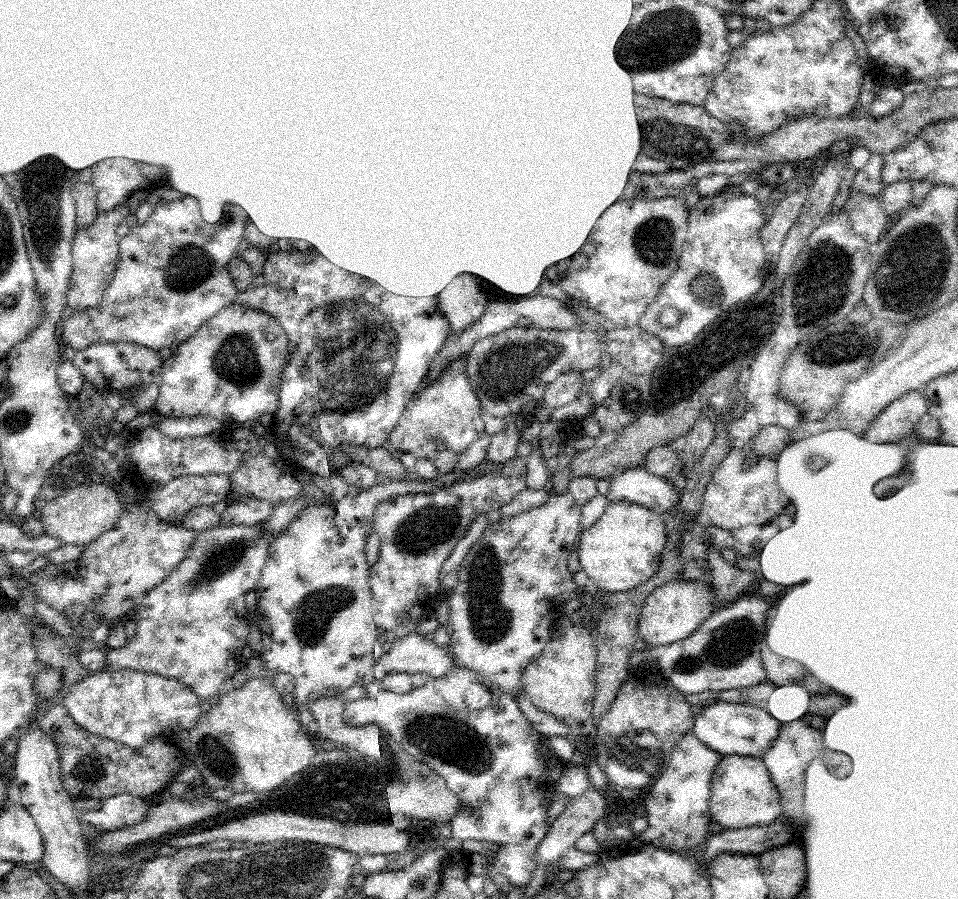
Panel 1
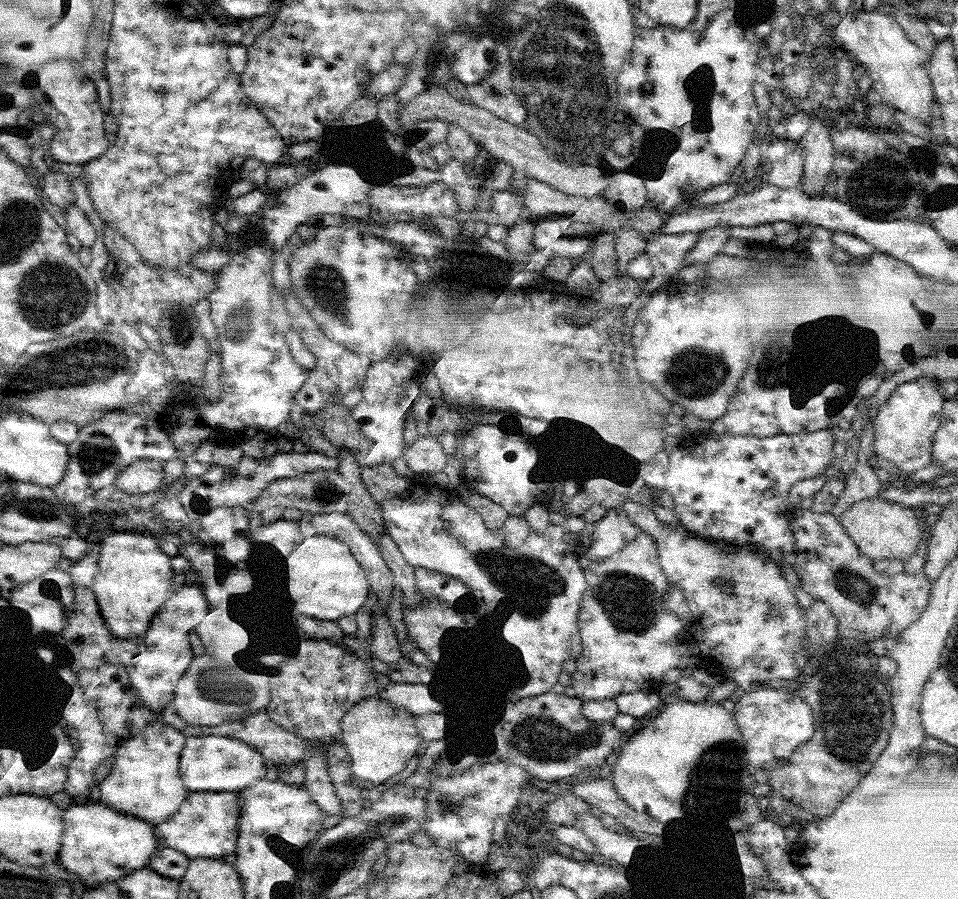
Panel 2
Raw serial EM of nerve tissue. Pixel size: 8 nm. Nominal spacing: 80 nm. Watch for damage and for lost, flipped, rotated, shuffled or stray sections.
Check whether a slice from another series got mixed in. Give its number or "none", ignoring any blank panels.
none

